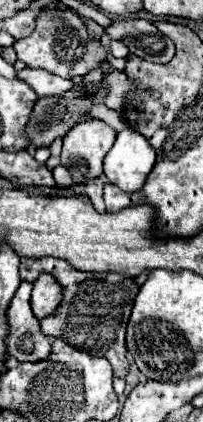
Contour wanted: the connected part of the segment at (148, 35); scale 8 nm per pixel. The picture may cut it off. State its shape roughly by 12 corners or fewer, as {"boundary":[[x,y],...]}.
{"boundary":[[144,19],[114,21],[112,39],[150,63],[168,63],[174,43]]}

